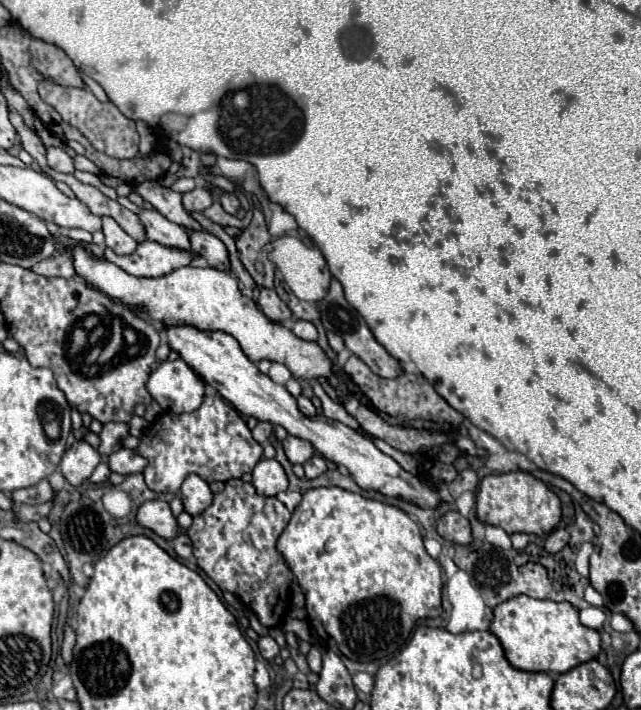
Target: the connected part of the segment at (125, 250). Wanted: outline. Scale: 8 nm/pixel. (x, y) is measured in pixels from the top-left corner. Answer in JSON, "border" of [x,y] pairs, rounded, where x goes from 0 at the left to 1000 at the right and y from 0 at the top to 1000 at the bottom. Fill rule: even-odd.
{"border":[[[161,306],[161,328],[164,328],[164,345],[176,351],[183,359],[201,359],[214,348],[214,339],[201,334],[179,308]]]}

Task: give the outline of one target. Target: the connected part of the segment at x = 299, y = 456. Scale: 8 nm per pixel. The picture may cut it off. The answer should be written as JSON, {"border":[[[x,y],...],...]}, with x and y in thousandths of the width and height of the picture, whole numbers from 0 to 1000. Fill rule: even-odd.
{"border":[[[451,613],[445,621],[441,621],[441,632],[445,632],[445,641],[454,652],[476,652],[488,638],[488,627],[476,618],[466,618],[466,615],[457,615]]]}

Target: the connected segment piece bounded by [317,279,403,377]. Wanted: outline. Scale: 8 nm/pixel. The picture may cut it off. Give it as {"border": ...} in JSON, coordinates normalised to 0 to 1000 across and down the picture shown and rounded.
{"border":[[[516,393],[516,401],[513,401],[513,410],[510,410],[507,421],[501,421],[501,427],[495,427],[495,430],[498,430],[498,441],[501,441],[501,455],[504,455],[504,461],[507,461],[510,466],[516,466],[516,469],[526,469],[526,472],[538,480],[538,489],[548,492],[563,508],[569,508],[573,517],[576,517],[585,528],[591,528],[591,531],[619,531],[619,528],[629,525],[626,511],[622,511],[616,503],[610,503],[610,500],[598,492],[598,486],[588,483],[588,477],[582,475],[582,469],[579,469],[579,463],[573,461],[569,449],[541,427],[541,421],[538,421],[538,415],[535,415],[535,404],[532,404],[532,399],[529,399],[526,393]]]}

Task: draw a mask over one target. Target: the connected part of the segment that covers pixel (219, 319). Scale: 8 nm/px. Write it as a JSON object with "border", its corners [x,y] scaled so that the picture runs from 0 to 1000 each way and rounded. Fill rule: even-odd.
{"border":[[[120,348],[114,354],[117,365],[117,382],[133,390],[136,401],[145,407],[161,410],[164,415],[189,424],[192,430],[217,430],[239,452],[257,455],[257,458],[301,458],[314,466],[351,466],[363,472],[379,497],[395,508],[420,506],[441,511],[460,534],[495,534],[510,531],[516,542],[529,551],[529,562],[538,565],[548,559],[541,545],[535,542],[535,531],[523,531],[516,523],[516,508],[507,503],[501,489],[485,480],[466,477],[451,461],[438,455],[420,452],[401,432],[395,421],[385,421],[376,415],[370,396],[354,385],[332,376],[279,376],[254,390],[226,393],[201,387],[198,382],[189,382],[189,376],[176,373],[164,365],[145,365],[136,354]]]}

